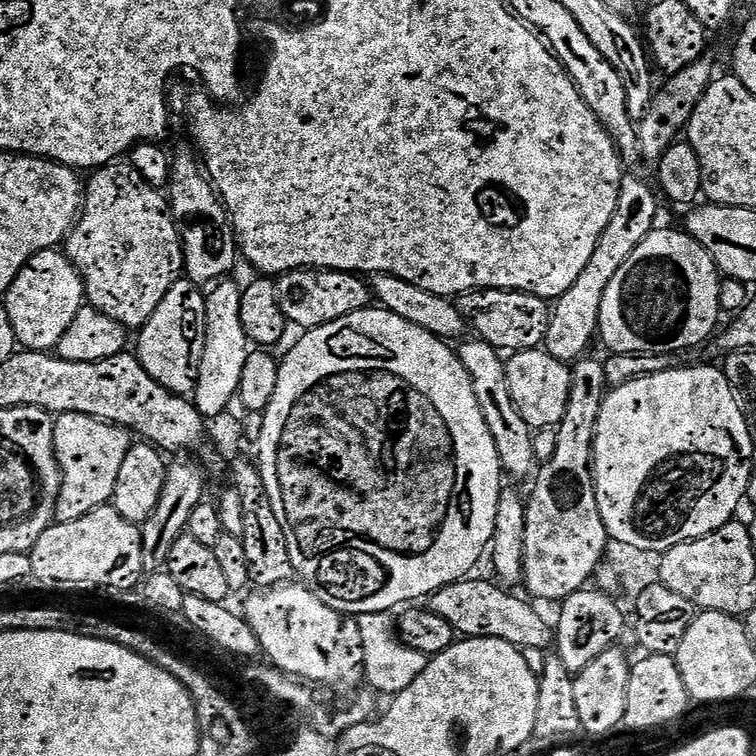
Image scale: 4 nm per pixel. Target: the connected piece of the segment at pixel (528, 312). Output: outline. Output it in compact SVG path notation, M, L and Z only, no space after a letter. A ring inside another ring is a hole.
M477 288L475 292L461 292L455 297L454 303L464 315L467 327L472 328L479 339L485 340L490 346L501 353L511 354L521 352L527 348L539 348L543 345L544 335L548 329L548 317L550 315L549 305L540 296L529 292L515 292L505 288Z

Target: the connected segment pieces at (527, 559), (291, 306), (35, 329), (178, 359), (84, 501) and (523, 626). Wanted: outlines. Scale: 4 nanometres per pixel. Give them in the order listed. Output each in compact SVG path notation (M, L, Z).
M580 358L571 365L570 400L566 402L566 414L562 422L555 427L557 445L554 446L554 456L539 465L534 476L536 485L532 488L532 497L526 500L522 584L523 587L528 587L527 595L537 596L532 597L537 601L563 602L576 591L587 589L590 584L588 579L591 581L597 575L602 564L600 559L603 558L608 544L610 545L610 537L602 522L602 514L598 514L598 498L592 481L592 447L596 423L610 385L606 382L603 363L599 359L597 361L586 359Z
M299 268L285 272L276 280L278 302L289 325L296 327L297 324L300 330L311 330L369 307L369 285L360 280L363 279L359 275L350 272L335 272L329 268Z
M63 251L39 252L30 257L26 266L22 266L12 285L3 293L2 303L6 306L6 314L10 314L10 326L14 326L16 342L21 349L29 352L52 352L62 334L66 334L70 322L74 322L74 314L78 314L78 310L85 307L84 283L79 270Z
M182 278L158 302L158 310L139 329L140 341L134 349L140 364L166 390L191 397L196 391L198 366L202 366L202 350L206 346L206 302L201 285Z
M61 412L54 420L54 450L60 467L56 520L74 522L90 510L105 507L118 486L118 470L134 443L133 433L86 414Z
M465 578L433 592L426 600L428 611L438 614L438 618L446 618L453 633L464 638L502 638L502 642L510 642L521 650L553 647L553 625L544 621L544 616L535 608L535 603L529 602L523 595L515 596L515 591L499 583L472 579Z

